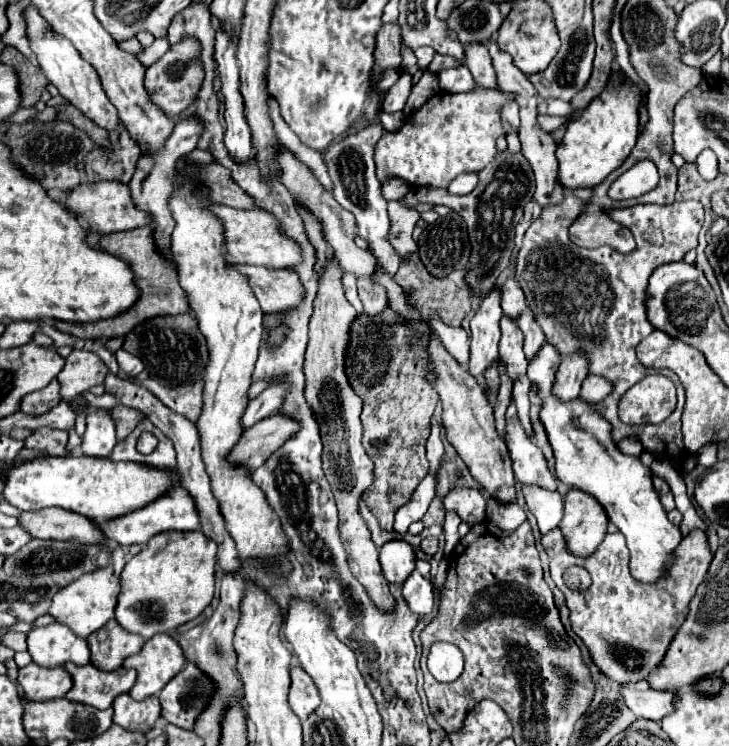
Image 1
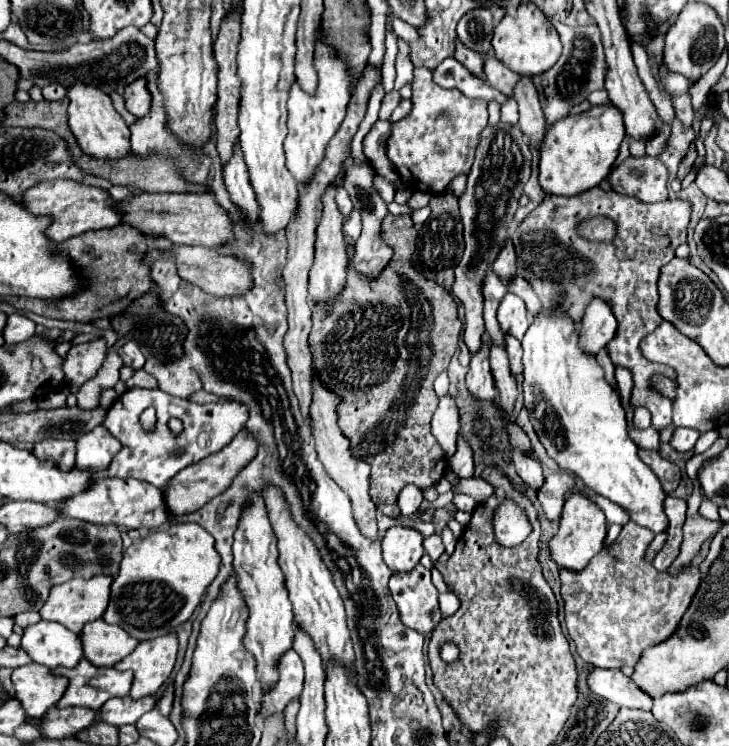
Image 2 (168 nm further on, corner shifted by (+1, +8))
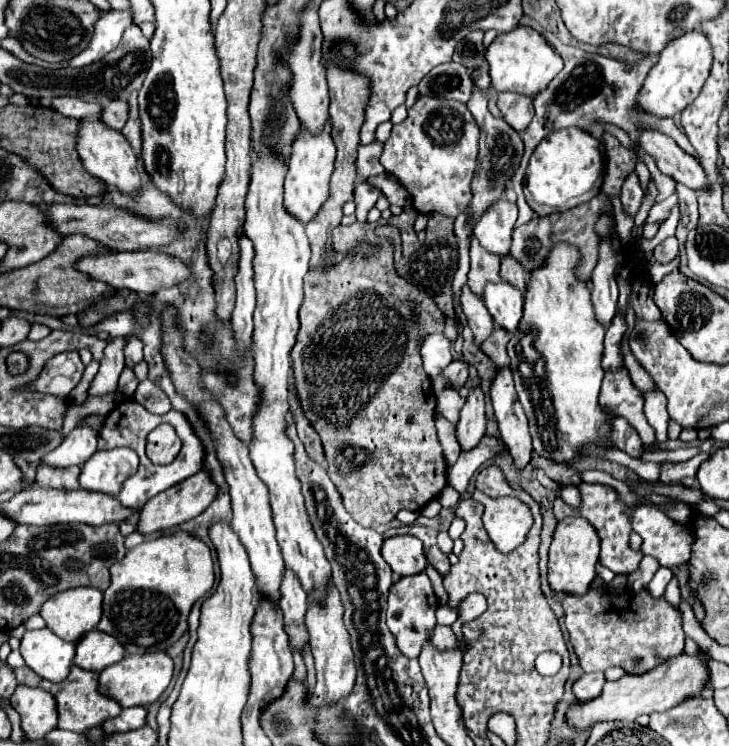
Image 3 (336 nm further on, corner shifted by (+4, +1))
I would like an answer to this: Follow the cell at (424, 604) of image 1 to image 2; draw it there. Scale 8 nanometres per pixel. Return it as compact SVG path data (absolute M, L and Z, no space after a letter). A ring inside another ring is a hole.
M417 564L411 572L395 572L389 578L391 598L397 604L401 622L427 636L443 618L439 612L439 592L431 582L431 572Z

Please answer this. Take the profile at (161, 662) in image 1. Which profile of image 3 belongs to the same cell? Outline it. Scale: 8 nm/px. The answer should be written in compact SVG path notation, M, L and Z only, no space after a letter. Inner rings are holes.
M154 651L144 655L126 655L120 663L106 667L100 673L100 687L104 693L114 697L122 707L136 707L136 705L150 705L154 703L170 685L174 673L174 663L166 651Z

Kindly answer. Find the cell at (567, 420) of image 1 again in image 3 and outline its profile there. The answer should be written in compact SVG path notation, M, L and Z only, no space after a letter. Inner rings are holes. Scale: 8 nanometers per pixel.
M556 243L554 253L550 253L550 259L534 275L528 277L524 317L518 325L518 331L512 335L508 347L508 355L512 359L510 371L514 375L518 401L522 403L530 423L532 447L542 457L552 455L554 463L576 463L582 459L590 459L590 455L586 453L588 445L596 445L600 449L614 449L614 443L610 439L614 415L598 401L600 383L604 377L604 369L600 363L602 363L602 341L606 331L598 325L594 317L588 285L578 281L578 277L574 275L576 261L578 261L576 247L570 247L566 243Z

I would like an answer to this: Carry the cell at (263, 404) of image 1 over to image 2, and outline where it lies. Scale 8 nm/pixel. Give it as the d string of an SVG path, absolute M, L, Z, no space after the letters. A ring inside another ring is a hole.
M133 388L133 390L127 390L125 394L121 394L113 406L109 408L105 420L103 420L103 428L107 428L121 444L123 444L123 450L113 458L113 462L109 464L109 470L107 474L109 476L115 476L115 478L137 478L137 480L145 480L157 488L165 488L169 484L169 480L183 468L187 468L189 464L193 462L199 462L203 460L205 456L211 456L213 452L219 452L223 446L227 446L233 436L237 432L243 430L243 424L247 422L247 406L243 404L233 404L233 402L213 402L213 404L193 404L189 400L183 400L183 398L177 398L177 396L171 396L163 390L145 390L145 388ZM149 406L155 406L157 408L157 424L151 432L143 430L141 424L139 424L139 416L145 408ZM169 418L181 418L183 420L183 432L179 436L175 436L169 428L167 428L167 422Z

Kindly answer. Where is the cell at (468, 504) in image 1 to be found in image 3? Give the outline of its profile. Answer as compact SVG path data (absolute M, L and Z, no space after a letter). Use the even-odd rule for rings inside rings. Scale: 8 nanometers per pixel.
M446 389L446 391L438 393L438 407L436 407L436 411L438 411L442 417L446 417L454 427L458 425L462 405L464 405L464 399L462 399L456 391Z

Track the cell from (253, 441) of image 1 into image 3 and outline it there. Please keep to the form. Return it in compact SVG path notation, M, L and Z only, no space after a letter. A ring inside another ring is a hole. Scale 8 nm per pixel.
M198 471L190 479L184 479L182 483L176 483L174 487L162 491L162 495L156 495L154 499L150 499L150 503L146 503L146 507L142 509L142 519L138 521L138 531L140 533L162 531L162 529L170 529L188 519L198 517L214 501L214 497L218 495L218 489L220 487L214 483L214 479L210 477L208 471Z

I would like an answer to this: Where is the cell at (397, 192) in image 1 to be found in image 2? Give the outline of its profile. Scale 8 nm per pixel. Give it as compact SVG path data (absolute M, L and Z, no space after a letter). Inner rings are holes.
M381 120L375 122L371 132L363 140L363 152L379 176L383 176L387 182L397 182L399 176L397 176L393 164L389 162L389 158L385 154L385 144L387 144L389 132L391 132L389 122L381 122Z

